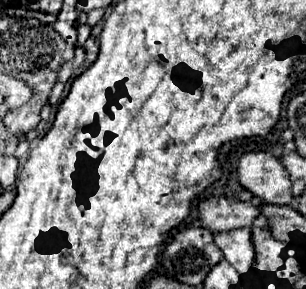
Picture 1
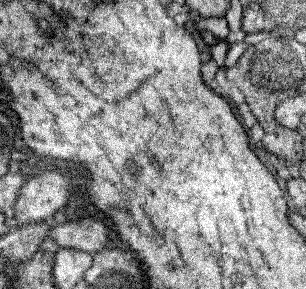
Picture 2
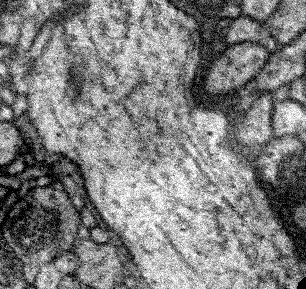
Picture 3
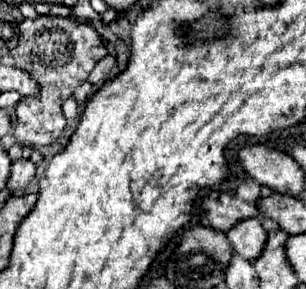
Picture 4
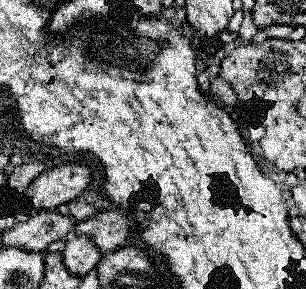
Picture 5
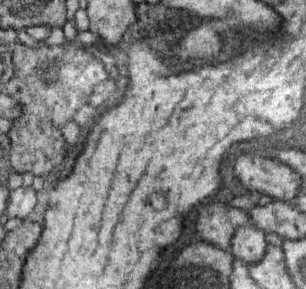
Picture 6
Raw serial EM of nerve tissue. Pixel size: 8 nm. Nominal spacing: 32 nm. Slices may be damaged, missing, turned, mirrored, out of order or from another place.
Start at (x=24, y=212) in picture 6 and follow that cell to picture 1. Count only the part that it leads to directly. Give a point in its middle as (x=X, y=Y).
(x=4, y=168)

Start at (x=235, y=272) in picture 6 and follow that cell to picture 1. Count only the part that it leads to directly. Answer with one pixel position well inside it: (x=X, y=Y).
(x=221, y=288)

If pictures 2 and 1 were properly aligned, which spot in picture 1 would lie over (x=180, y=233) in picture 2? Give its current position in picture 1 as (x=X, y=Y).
(x=122, y=211)

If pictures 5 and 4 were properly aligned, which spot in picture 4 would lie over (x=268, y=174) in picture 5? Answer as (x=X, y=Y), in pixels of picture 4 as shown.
(x=58, y=152)

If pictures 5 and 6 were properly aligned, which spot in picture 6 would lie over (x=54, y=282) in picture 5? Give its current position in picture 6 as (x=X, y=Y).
(x=278, y=273)

